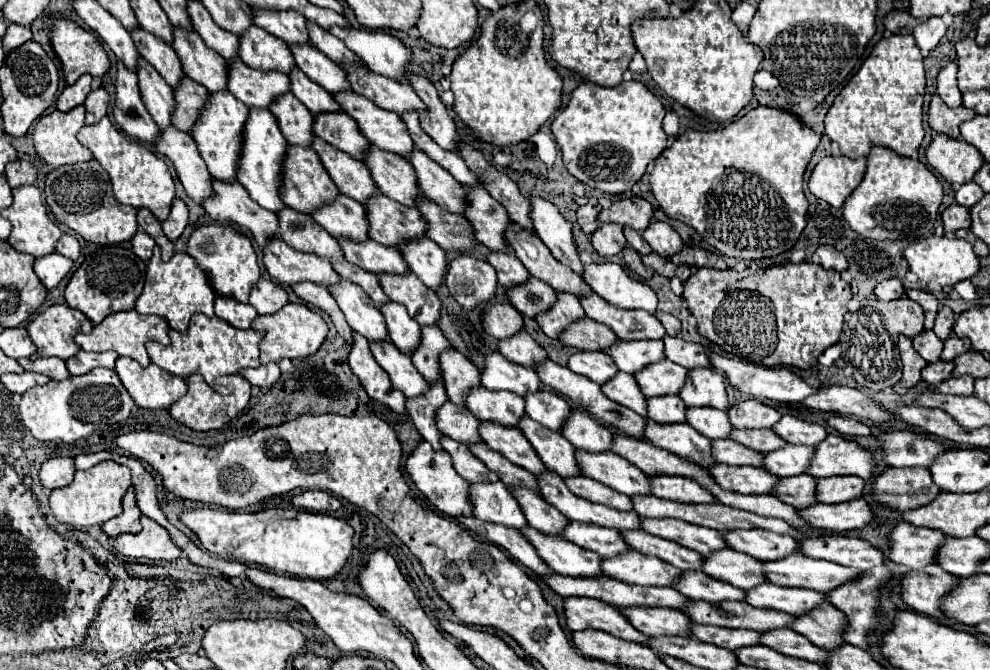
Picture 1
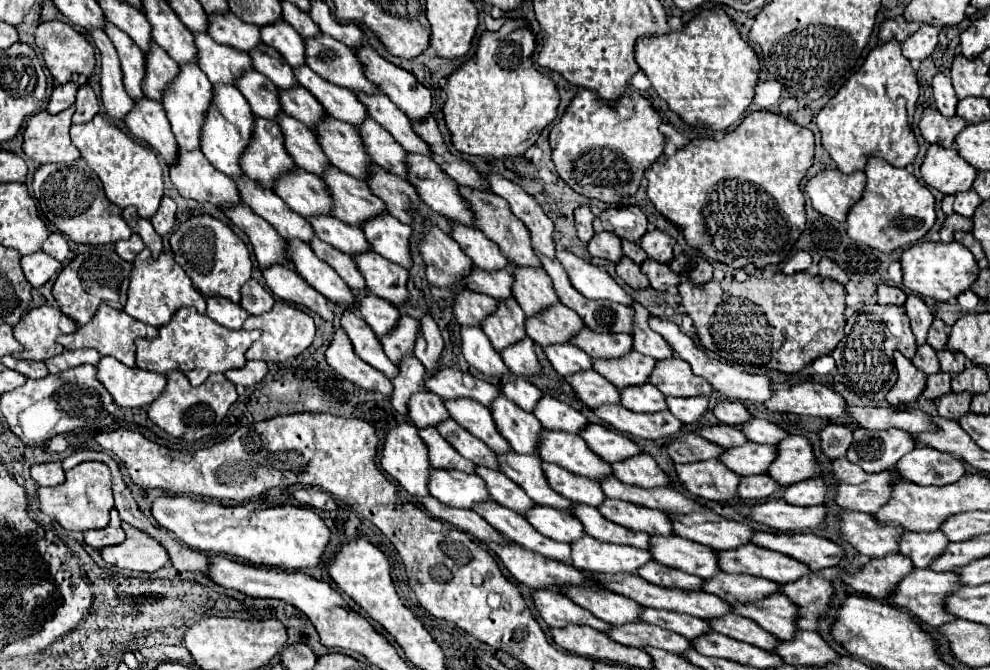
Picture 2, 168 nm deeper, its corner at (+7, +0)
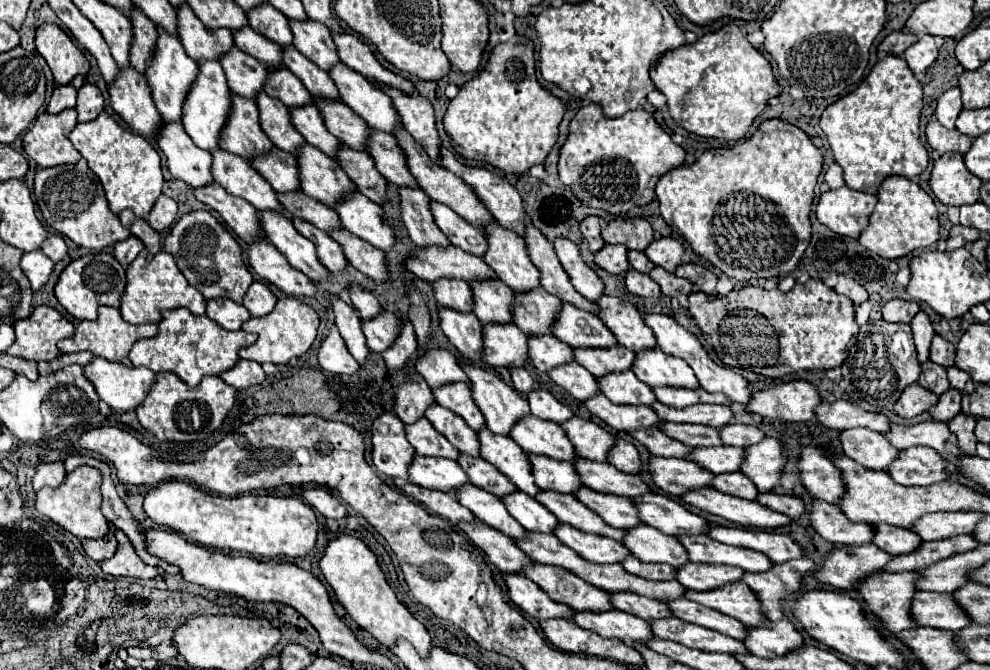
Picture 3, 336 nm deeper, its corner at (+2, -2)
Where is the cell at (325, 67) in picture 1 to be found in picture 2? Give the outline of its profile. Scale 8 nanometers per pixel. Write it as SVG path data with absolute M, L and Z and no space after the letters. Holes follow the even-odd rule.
M278 19L274 25L260 27L260 39L268 45L280 51L280 55L286 59L290 67L298 67L304 63L304 41L296 33L288 21Z

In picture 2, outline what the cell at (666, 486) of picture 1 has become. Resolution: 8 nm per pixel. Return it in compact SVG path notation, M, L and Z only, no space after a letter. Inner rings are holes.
M638 453L624 461L616 461L612 465L612 471L622 483L628 483L628 485L638 485L638 487L648 487L648 489L670 485L668 477L662 473L656 461L646 453Z

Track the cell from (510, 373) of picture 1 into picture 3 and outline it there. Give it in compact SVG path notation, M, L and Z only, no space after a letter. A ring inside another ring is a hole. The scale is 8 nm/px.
M439 307L441 329L449 337L449 341L457 347L457 351L473 361L483 361L483 327L473 313L459 313L453 309Z

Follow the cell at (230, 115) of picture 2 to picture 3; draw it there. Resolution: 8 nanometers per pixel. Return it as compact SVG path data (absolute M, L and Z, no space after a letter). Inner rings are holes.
M203 61L199 63L199 77L193 83L187 101L183 105L183 127L185 133L193 139L193 143L201 149L207 151L217 151L219 149L219 139L221 133L229 121L229 113L233 111L233 99L231 91L225 79L225 73L217 61Z

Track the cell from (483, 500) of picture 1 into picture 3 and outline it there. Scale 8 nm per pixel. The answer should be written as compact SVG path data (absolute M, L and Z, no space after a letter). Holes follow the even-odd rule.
M415 455L413 465L409 469L409 477L413 483L441 491L441 493L455 493L469 481L465 471L457 461L451 459L431 459L431 457L419 457Z

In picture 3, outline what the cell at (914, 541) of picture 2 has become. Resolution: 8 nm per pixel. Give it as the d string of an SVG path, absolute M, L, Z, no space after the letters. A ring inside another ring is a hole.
M879 523L879 525L875 525L873 543L891 555L909 555L909 553L917 551L917 547L921 547L923 539L909 529Z

